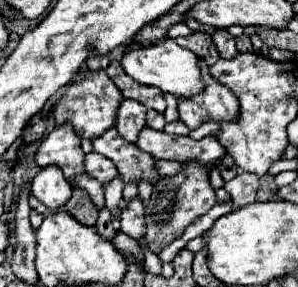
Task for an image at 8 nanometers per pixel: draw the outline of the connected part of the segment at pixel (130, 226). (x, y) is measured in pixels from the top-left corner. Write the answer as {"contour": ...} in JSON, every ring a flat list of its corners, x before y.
{"contour":[[139,196,131,198,127,202,127,208,121,210,121,230,125,234,129,234,131,238,141,238,145,234,143,230,143,218,145,218,145,212,143,212,143,202]]}

